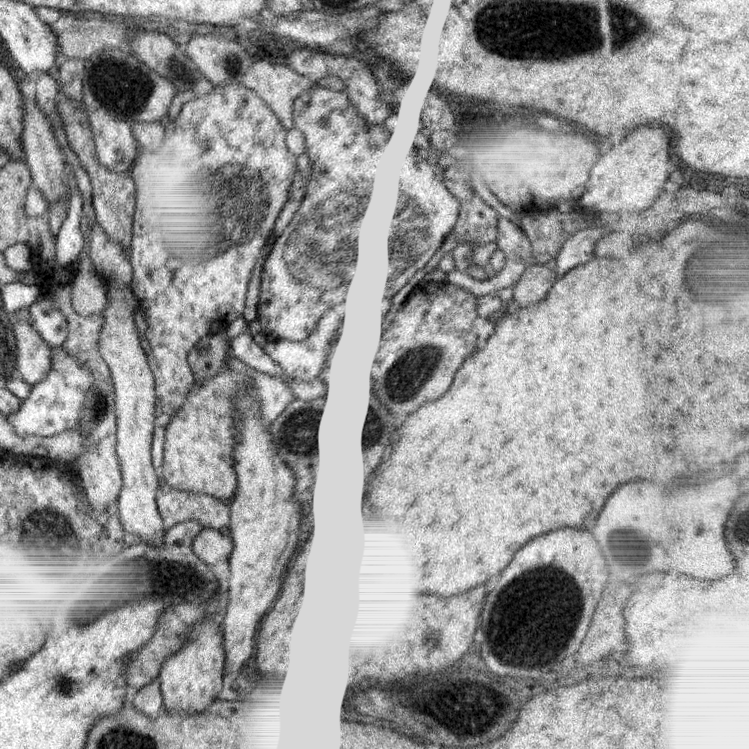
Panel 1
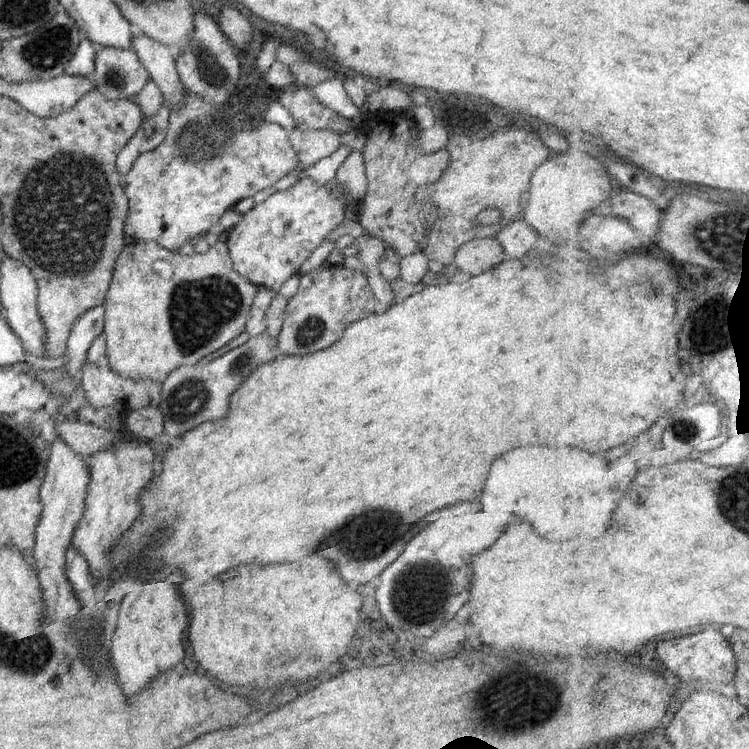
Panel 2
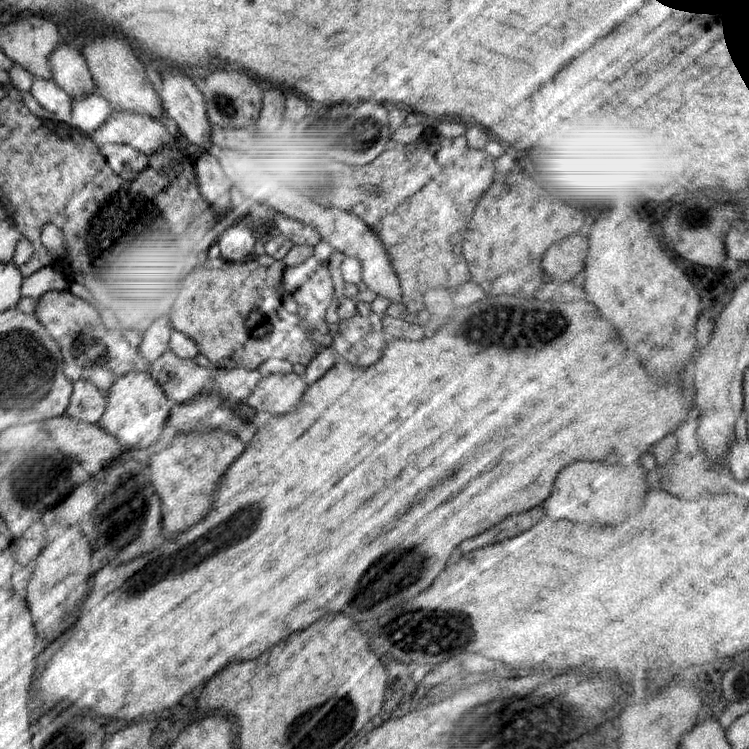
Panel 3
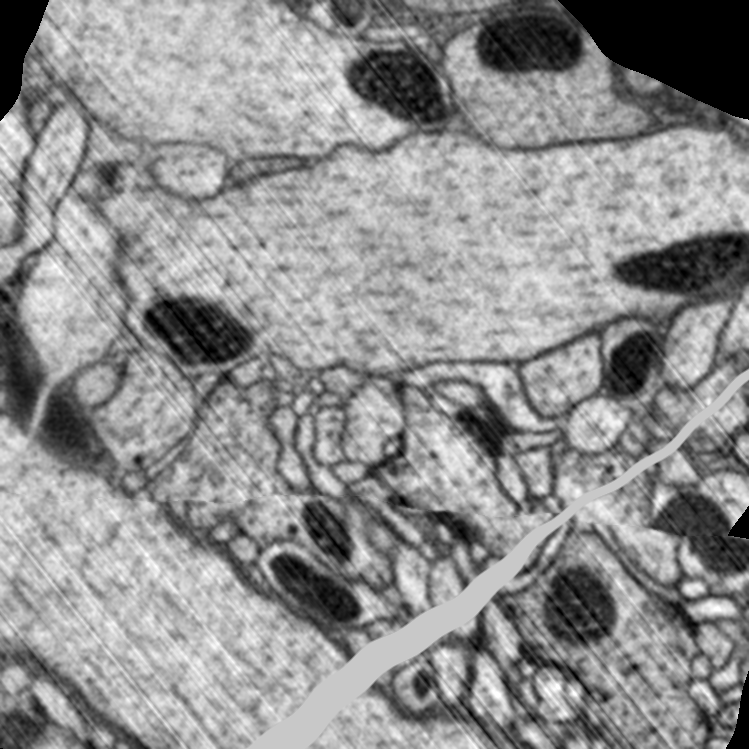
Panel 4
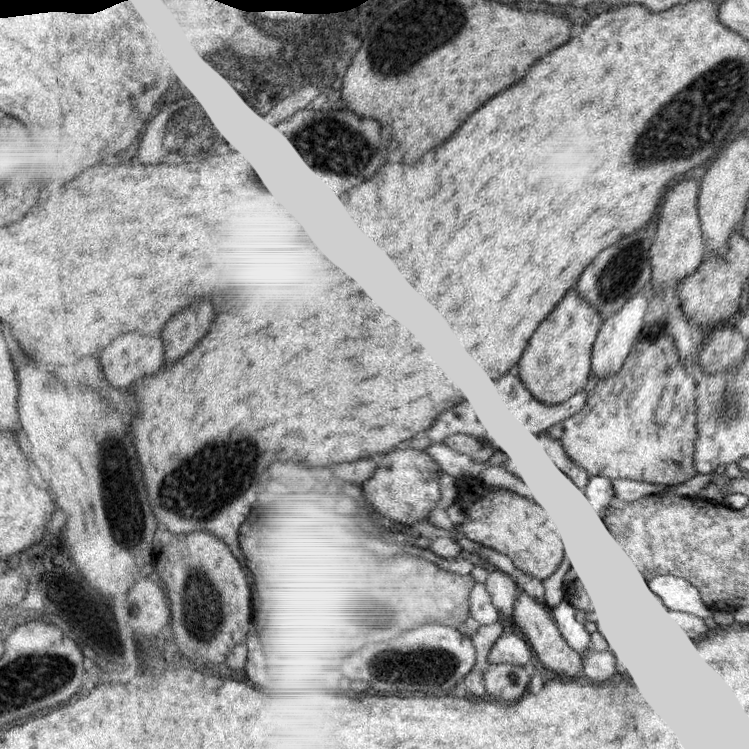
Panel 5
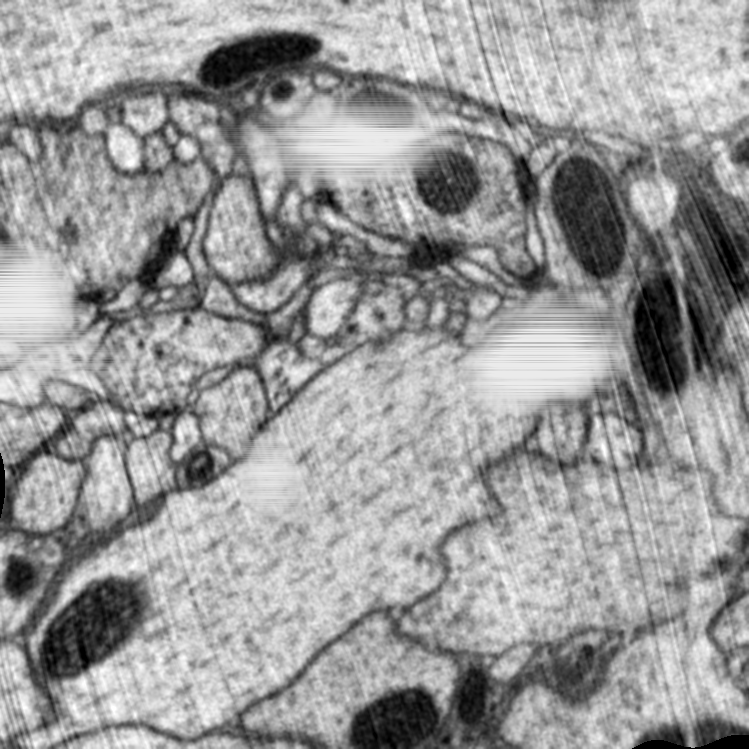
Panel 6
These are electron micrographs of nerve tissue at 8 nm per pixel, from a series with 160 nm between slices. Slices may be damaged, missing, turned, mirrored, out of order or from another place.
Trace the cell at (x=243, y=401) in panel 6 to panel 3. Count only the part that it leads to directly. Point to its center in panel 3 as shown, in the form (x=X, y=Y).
(x=188, y=469)

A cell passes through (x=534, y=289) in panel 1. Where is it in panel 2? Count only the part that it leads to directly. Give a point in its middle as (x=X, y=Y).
(x=476, y=257)

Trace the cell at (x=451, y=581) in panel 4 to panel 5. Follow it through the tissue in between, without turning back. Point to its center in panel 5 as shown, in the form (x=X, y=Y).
(x=502, y=588)

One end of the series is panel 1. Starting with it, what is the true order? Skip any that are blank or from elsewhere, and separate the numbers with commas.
1, 2, 3, 4, 5, 6

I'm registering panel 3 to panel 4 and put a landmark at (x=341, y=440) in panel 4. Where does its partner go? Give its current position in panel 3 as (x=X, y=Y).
(x=318, y=286)

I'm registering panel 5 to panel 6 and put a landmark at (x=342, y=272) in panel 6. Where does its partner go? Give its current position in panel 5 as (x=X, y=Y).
(x=438, y=508)

